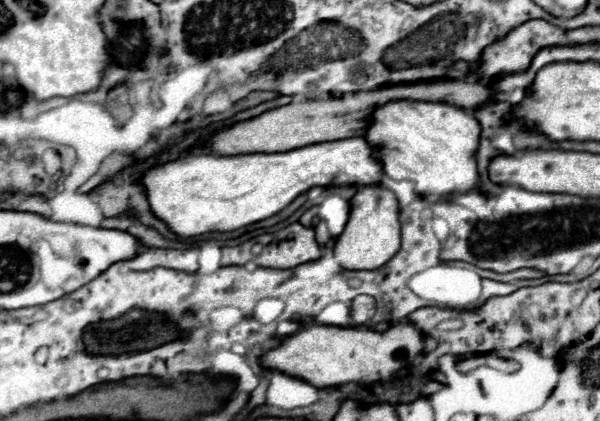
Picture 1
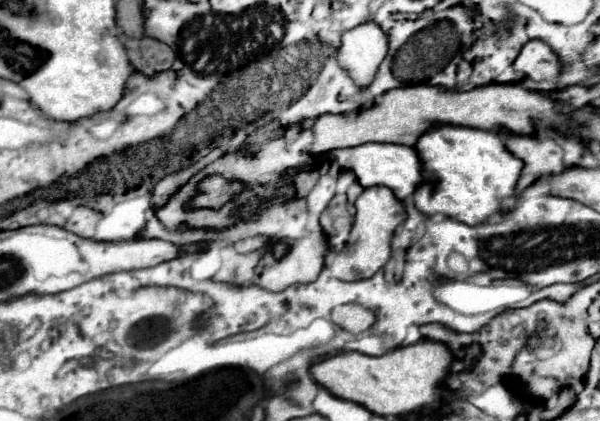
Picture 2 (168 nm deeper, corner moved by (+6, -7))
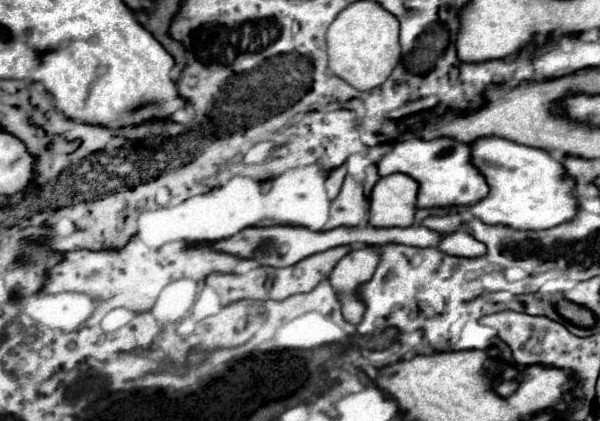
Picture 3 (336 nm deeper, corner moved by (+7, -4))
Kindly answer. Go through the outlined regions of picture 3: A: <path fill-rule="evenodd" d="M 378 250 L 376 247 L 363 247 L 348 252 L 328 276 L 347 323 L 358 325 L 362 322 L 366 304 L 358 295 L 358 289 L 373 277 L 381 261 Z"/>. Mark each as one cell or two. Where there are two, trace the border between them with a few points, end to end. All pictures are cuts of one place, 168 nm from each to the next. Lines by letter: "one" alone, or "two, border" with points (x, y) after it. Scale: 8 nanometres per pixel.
A: one

